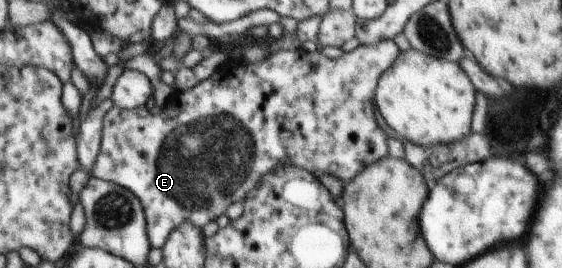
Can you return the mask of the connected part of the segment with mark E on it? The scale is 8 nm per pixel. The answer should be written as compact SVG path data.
M379 40L374 44L361 44L350 52L345 52L342 57L337 59L327 58L323 53L307 52L299 50L279 50L273 53L266 61L257 65L244 65L240 61L231 59L227 65L217 70L209 79L198 83L195 87L184 92L175 90L167 103L162 107L159 115L153 115L145 106L134 110L121 109L113 106L104 113L102 125L102 141L100 150L92 171L96 178L107 180L134 193L144 207L144 214L147 222L147 233L150 244L153 248L162 249L167 243L167 238L179 226L184 223L192 223L195 227L201 228L209 221L215 221L220 215L228 210L229 206L237 202L243 202L246 195L255 190L260 179L265 174L285 165L295 165L301 169L307 169L312 174L323 173L334 175L342 179L345 184L350 182L356 175L359 175L367 166L379 162L389 156L387 152L387 139L389 135L379 127L379 119L373 112L373 101L378 86L378 81L384 71L393 65L395 59L402 51L399 50L394 40Z

